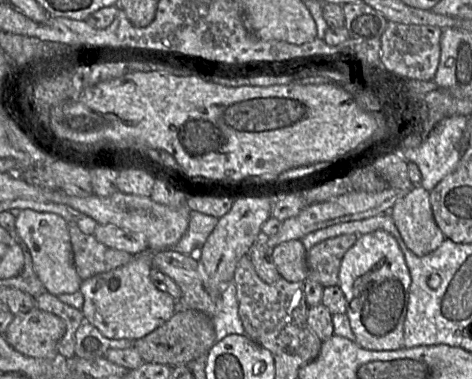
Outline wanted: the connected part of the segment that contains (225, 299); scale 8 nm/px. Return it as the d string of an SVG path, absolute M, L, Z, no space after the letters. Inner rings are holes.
M229 282L221 289L215 314L212 316L216 341L230 334L244 335L245 331L238 314L236 287Z

